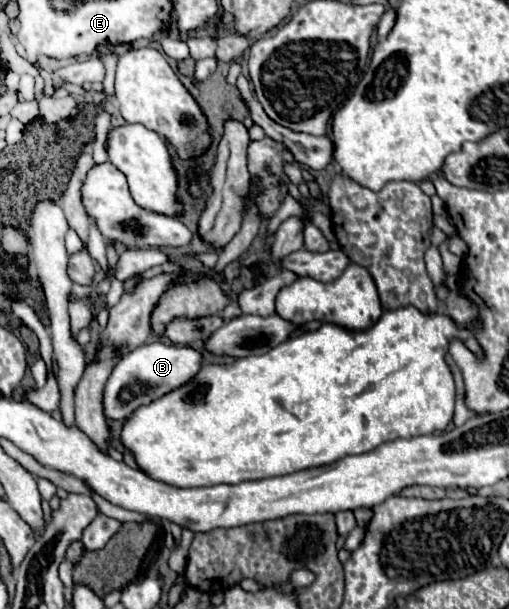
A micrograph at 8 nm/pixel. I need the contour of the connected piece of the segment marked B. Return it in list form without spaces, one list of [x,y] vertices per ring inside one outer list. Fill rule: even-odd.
[[[151,342],[151,344],[143,344],[139,348],[135,348],[133,352],[129,352],[127,356],[123,356],[105,388],[103,388],[103,414],[109,420],[125,420],[129,414],[133,414],[139,406],[149,404],[155,398],[161,398],[163,394],[171,392],[173,388],[183,386],[187,380],[191,380],[201,368],[201,352],[193,350],[193,348],[175,348],[175,346],[167,346],[163,342]],[[135,382],[141,382],[141,390],[135,390]],[[123,388],[133,388],[133,398],[129,402],[119,402],[119,392]]]

